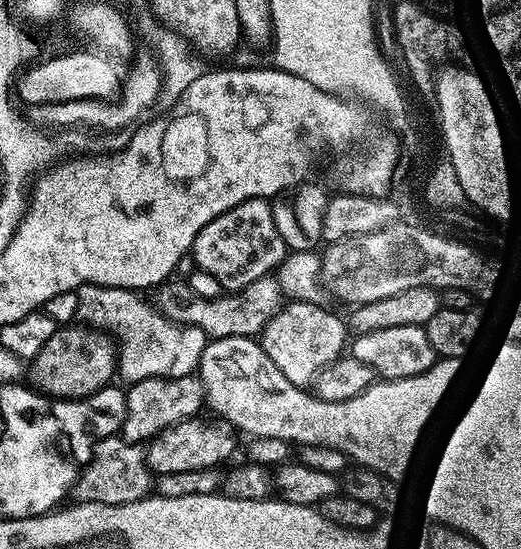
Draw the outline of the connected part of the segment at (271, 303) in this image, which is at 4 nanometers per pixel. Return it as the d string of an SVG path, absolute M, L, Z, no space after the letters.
M272 275L251 282L246 288L234 291L232 294L220 294L213 300L204 300L203 297L191 294L184 283L166 283L165 304L163 311L165 315L181 324L190 324L205 332L206 337L218 340L219 338L231 338L232 336L256 337L265 329L265 324L282 307L283 297L281 288L277 285Z

